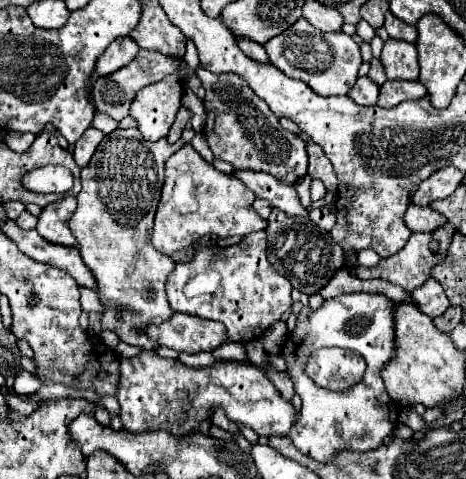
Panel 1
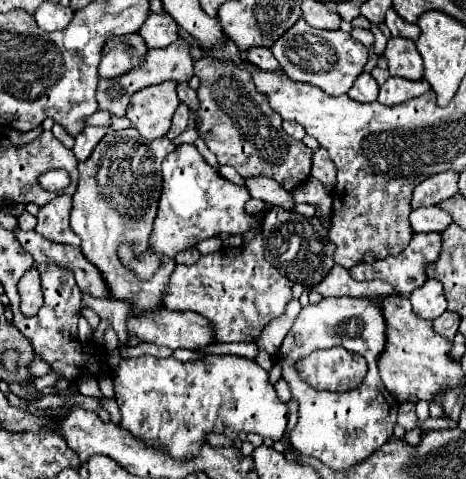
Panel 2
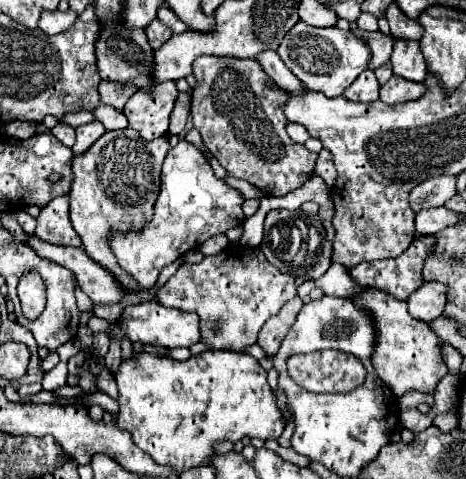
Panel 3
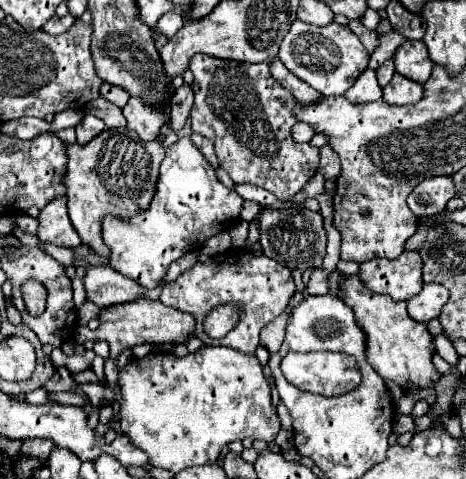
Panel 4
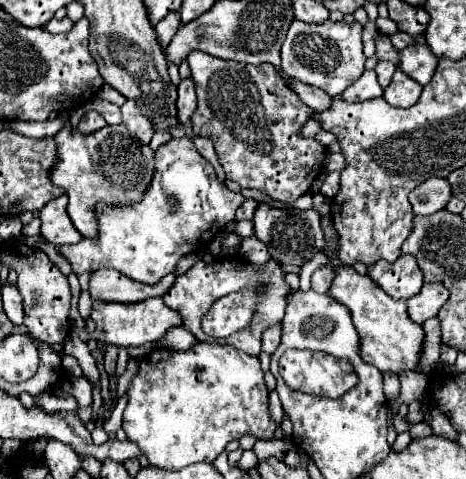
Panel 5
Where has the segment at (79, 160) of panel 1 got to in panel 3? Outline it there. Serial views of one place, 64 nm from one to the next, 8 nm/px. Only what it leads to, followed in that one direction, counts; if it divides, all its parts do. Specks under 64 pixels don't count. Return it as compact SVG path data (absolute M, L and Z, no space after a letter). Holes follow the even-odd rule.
M94 120L94 122L90 122L90 124L84 124L84 126L78 126L78 128L76 128L76 144L72 146L74 154L80 154L80 152L84 152L86 148L90 148L104 132L106 132L106 128L104 128L104 124L98 122L98 120Z

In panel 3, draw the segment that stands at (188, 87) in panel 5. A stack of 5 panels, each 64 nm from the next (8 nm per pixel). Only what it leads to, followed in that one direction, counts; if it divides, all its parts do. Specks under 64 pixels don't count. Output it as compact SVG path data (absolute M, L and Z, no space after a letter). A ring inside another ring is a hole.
M180 92L178 98L176 98L176 104L174 104L174 110L172 110L172 116L170 116L170 134L180 134L186 126L186 120L188 120L188 114L190 114L190 94L188 92Z

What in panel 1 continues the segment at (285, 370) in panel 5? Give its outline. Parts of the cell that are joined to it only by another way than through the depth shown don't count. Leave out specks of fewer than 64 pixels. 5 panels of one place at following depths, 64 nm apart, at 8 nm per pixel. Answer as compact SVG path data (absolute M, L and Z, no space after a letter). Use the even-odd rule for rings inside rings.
M320 348L306 364L306 374L326 390L348 390L364 376L366 362L360 354L344 348Z

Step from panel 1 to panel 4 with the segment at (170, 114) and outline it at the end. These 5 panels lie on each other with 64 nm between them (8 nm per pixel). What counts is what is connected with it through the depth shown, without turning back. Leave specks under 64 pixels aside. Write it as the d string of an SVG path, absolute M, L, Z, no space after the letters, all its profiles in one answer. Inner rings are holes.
M130 98L128 104L122 108L122 114L128 120L126 126L138 132L142 140L154 140L158 136L160 126L168 122L168 118L162 112L156 112L156 108L144 106L140 98Z

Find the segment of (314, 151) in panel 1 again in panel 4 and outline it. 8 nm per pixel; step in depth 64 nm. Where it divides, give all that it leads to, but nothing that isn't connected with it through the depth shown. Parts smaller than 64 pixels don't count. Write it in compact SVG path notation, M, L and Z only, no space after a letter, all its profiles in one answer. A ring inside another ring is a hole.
M324 146L320 150L320 168L318 170L326 178L336 178L340 174L340 156L330 146Z

